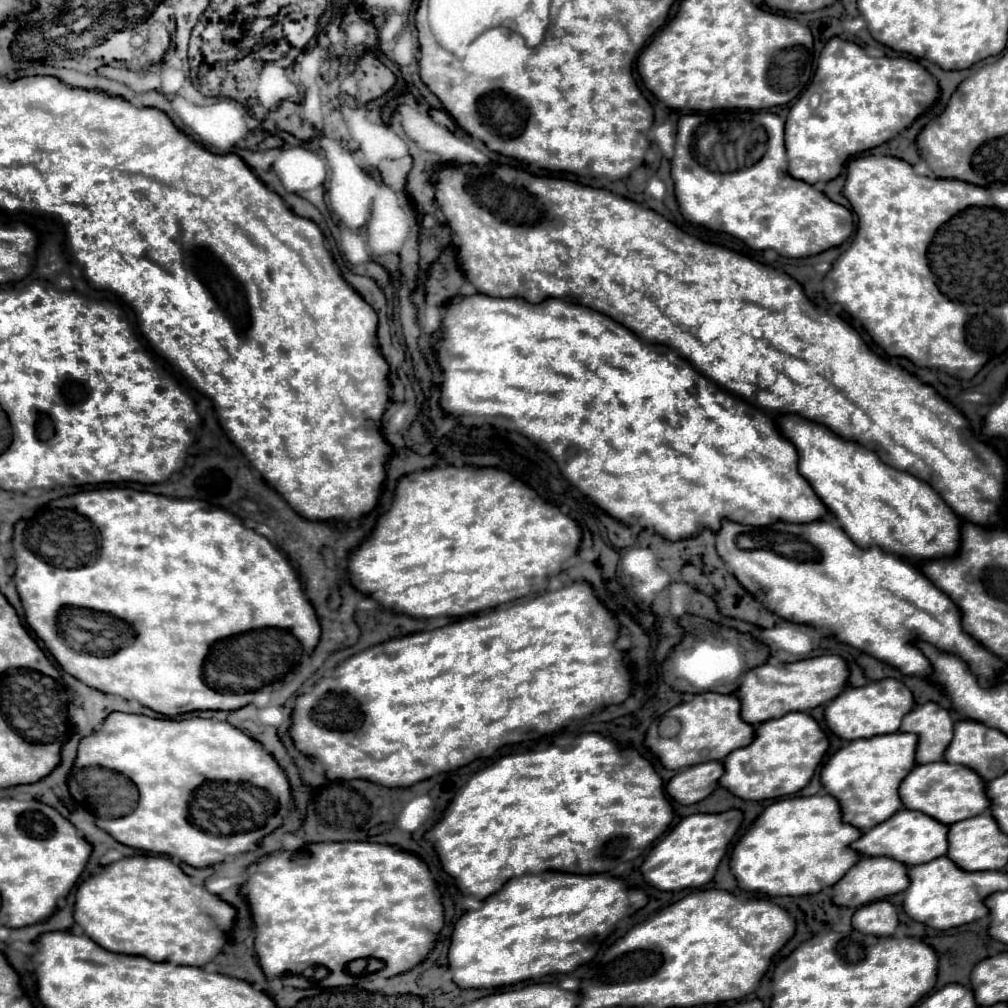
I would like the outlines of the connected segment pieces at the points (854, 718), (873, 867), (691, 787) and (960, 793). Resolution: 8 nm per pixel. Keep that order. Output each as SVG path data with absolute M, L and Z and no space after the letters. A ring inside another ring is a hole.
M883 679L875 683L867 683L863 687L845 687L835 701L831 701L825 711L823 719L833 735L845 741L867 739L875 735L895 733L901 725L901 719L913 709L913 695L911 691L897 679Z
M861 857L845 875L833 885L831 901L839 907L857 909L859 905L867 905L871 901L885 899L889 895L901 893L907 889L907 867L899 861L891 861L889 857Z
M719 761L699 763L671 777L665 789L669 797L673 797L677 803L691 805L705 799L717 787L721 775L723 775L723 765Z
M937 761L931 765L915 765L911 773L899 785L899 797L905 809L921 811L943 825L953 825L957 821L981 815L989 809L989 799L985 795L985 781L971 769L963 765L951 765L947 761Z

